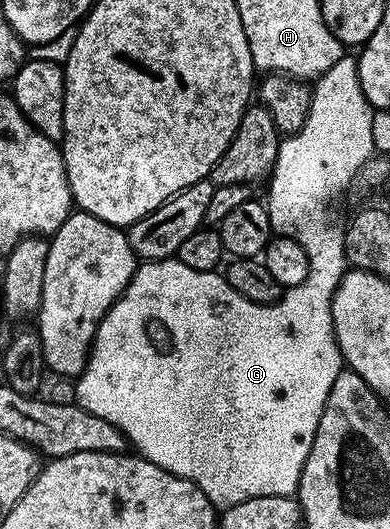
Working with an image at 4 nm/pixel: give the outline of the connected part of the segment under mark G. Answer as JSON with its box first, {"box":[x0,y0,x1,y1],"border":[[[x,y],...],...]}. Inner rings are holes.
{"box":[74,56,374,507],"border":[[[352,56],[340,58],[338,64],[334,64],[334,68],[330,68],[315,79],[311,91],[310,112],[302,128],[298,132],[287,135],[280,143],[276,163],[272,169],[270,181],[267,183],[269,184],[268,198],[266,197],[273,231],[285,238],[296,238],[298,244],[306,248],[310,260],[310,272],[306,280],[302,280],[302,284],[297,286],[287,287],[277,302],[251,302],[246,300],[246,296],[230,288],[228,279],[223,273],[210,270],[198,272],[194,268],[186,268],[186,264],[182,264],[175,256],[159,258],[157,262],[141,261],[136,267],[130,284],[122,292],[122,296],[109,308],[108,314],[101,320],[96,339],[92,342],[92,350],[88,354],[88,363],[84,365],[84,370],[75,379],[76,395],[74,398],[82,409],[86,412],[94,412],[94,416],[102,416],[102,420],[110,420],[110,424],[114,424],[128,437],[129,447],[139,457],[153,462],[155,466],[166,472],[178,475],[179,478],[190,480],[214,504],[224,502],[225,507],[242,504],[242,500],[254,500],[258,496],[295,495],[300,486],[306,456],[310,456],[310,448],[318,432],[318,420],[322,420],[322,412],[326,408],[326,396],[330,396],[330,388],[334,388],[334,380],[338,380],[342,369],[340,349],[336,343],[332,323],[332,297],[342,276],[349,269],[349,265],[344,255],[344,226],[341,223],[332,222],[331,206],[332,202],[339,200],[340,193],[351,184],[352,178],[354,182],[365,162],[373,157],[370,120],[374,107],[368,103],[362,92],[356,58]]]}

